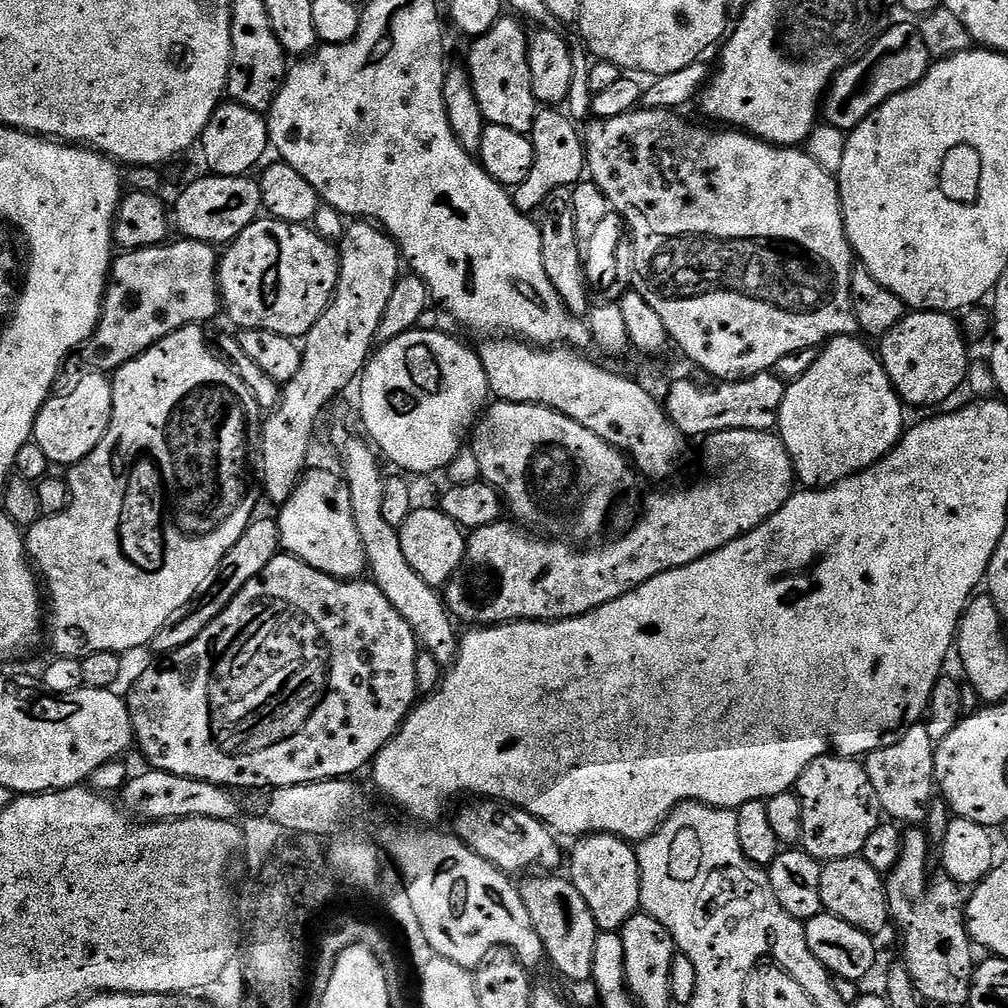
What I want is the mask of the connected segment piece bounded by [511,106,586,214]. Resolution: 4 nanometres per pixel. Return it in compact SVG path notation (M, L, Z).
M552 106L539 109L532 123L532 145L534 146L534 170L511 193L516 209L525 214L535 213L554 194L554 190L571 189L586 176L586 145L581 129L576 129L571 115Z

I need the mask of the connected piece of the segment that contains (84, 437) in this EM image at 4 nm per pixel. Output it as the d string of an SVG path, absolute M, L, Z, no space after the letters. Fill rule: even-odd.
M95 370L85 373L69 392L49 396L38 414L34 442L42 446L42 454L46 454L48 463L60 462L71 466L82 462L82 458L89 456L108 433L112 421L111 379Z

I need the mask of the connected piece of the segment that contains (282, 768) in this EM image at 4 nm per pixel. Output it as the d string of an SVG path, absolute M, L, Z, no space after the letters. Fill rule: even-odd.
M281 554L275 556L186 646L182 646L177 652L169 652L157 664L152 664L132 684L132 689L126 692L126 703L130 722L132 723L132 735L135 747L140 747L140 752L149 760L151 767L158 772L169 772L179 776L189 776L195 780L205 780L211 784L223 784L229 790L236 788L289 788L299 784L309 784L319 780L339 780L341 778L355 777L355 772L360 772L369 767L382 751L385 744L400 731L401 724L408 717L418 700L416 690L416 653L418 645L414 630L390 606L386 594L378 590L378 586L364 578L351 580L337 580L335 576L314 570L306 562L302 562L297 556Z

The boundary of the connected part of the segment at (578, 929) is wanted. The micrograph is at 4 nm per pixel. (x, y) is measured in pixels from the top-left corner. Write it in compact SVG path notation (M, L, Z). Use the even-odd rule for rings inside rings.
M528 874L519 881L522 906L526 906L526 914L530 914L530 922L542 938L542 946L547 963L553 964L562 975L576 984L588 984L594 970L594 942L598 929L594 922L594 914L590 914L590 906L582 899L582 894L572 885L571 879L560 874Z

